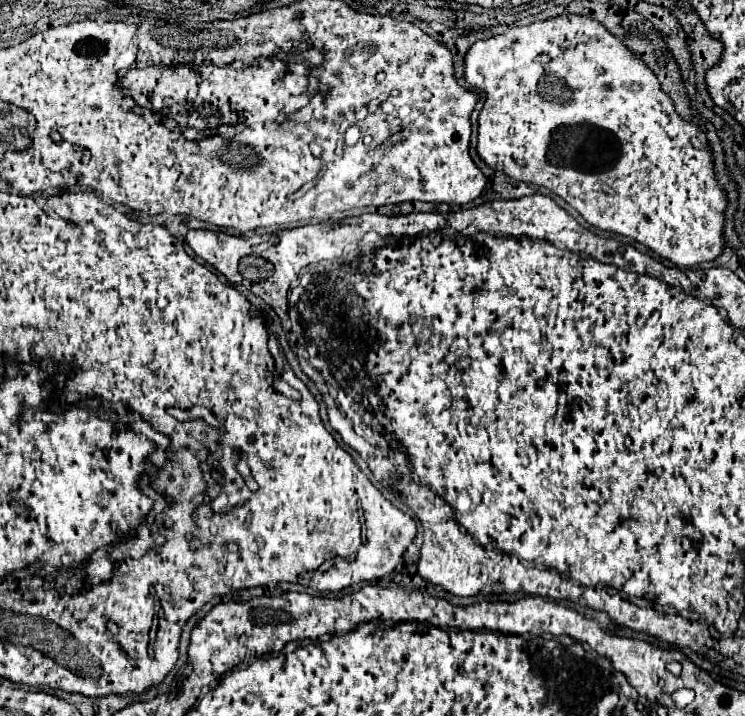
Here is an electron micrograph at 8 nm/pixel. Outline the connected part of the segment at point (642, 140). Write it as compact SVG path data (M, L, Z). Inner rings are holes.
M557 16L551 20L535 22L525 28L513 28L501 36L477 40L465 54L463 78L473 88L481 88L485 92L485 104L479 112L477 152L489 168L503 172L513 180L549 188L551 192L561 196L567 204L571 204L591 226L595 226L599 230L609 230L609 232L617 232L617 234L635 238L637 242L649 246L661 258L671 260L679 268L689 268L689 266L697 266L701 262L711 262L721 254L721 250L725 246L723 212L725 212L727 200L725 200L725 192L719 188L719 184L715 180L713 160L711 160L711 152L707 148L709 144L707 144L705 134L697 126L685 122L675 112L671 98L665 96L665 92L661 92L661 86L657 84L657 78L653 76L653 72L649 68L645 68L645 64L641 64L641 60L637 60L637 56L631 54L621 44L621 40L617 40L611 32L601 28L601 24L597 24L595 20L589 20L585 16Z

